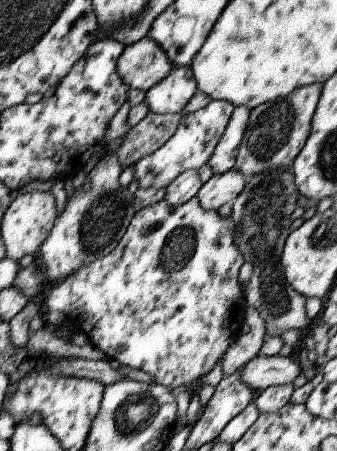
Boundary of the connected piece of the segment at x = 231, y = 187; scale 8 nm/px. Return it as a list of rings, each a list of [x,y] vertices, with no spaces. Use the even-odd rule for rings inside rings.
[[[231,168],[221,175],[213,174],[197,192],[197,199],[207,210],[219,209],[221,205],[233,201],[245,189],[245,176]]]

